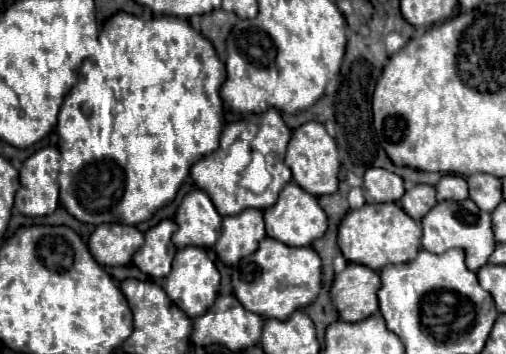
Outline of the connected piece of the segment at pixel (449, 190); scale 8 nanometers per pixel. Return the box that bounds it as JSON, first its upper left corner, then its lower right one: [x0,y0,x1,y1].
[436,175,468,201]

